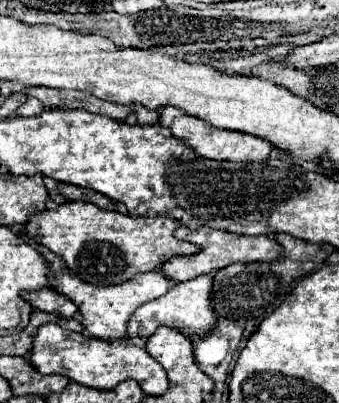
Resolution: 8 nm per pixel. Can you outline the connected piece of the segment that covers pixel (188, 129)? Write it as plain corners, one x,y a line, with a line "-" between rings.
164,106
160,108
160,124
172,130
172,136
176,136
184,146
192,148
198,156
204,158
214,158
214,160
238,160
238,162
264,162
270,154
272,144
268,140
246,134
246,132
236,132
236,130
220,130
210,126
208,122
188,116
186,112
180,112
178,108

